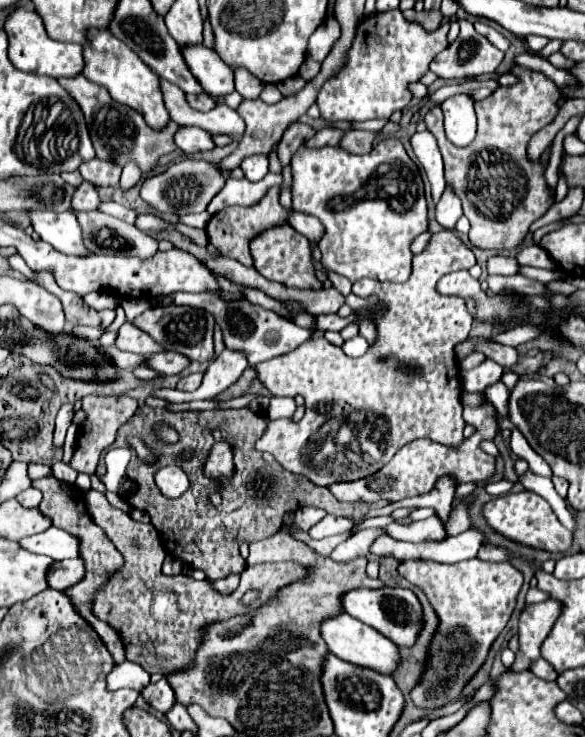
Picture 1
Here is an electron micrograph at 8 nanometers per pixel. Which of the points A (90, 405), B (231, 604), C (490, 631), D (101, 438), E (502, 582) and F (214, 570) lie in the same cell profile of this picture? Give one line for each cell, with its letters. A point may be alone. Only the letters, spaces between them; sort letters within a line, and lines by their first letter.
A D
B
C E
F

